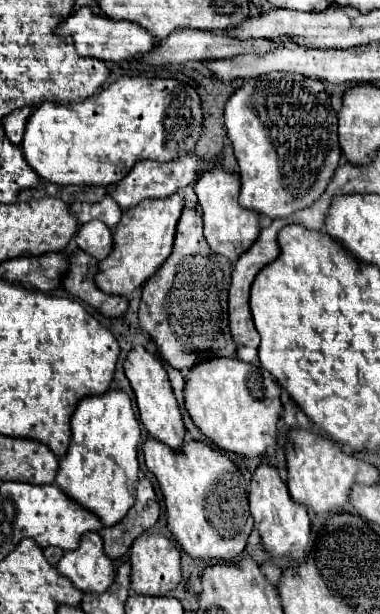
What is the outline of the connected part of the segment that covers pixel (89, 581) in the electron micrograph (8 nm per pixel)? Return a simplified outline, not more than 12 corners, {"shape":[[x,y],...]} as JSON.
{"shape":[[86,531],[56,571],[80,591],[102,593],[114,565]]}

